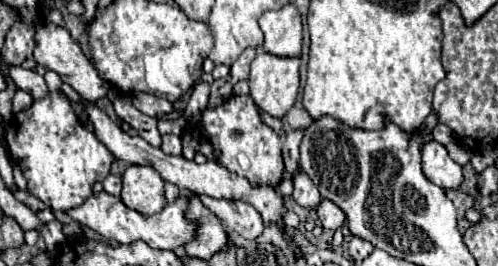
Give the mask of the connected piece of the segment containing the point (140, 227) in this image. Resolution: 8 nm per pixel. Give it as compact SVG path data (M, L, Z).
M100 192L100 194L88 196L88 200L82 206L72 208L66 214L72 220L80 222L82 226L88 226L94 232L98 232L108 242L112 240L112 242L118 242L118 244L132 244L136 240L142 240L150 248L174 250L178 246L184 246L190 240L190 234L194 234L194 224L186 222L184 208L186 208L186 200L180 196L174 204L166 204L162 212L152 214L152 216L144 216L144 214L138 214L136 210L130 210L120 198L110 196L106 192Z

